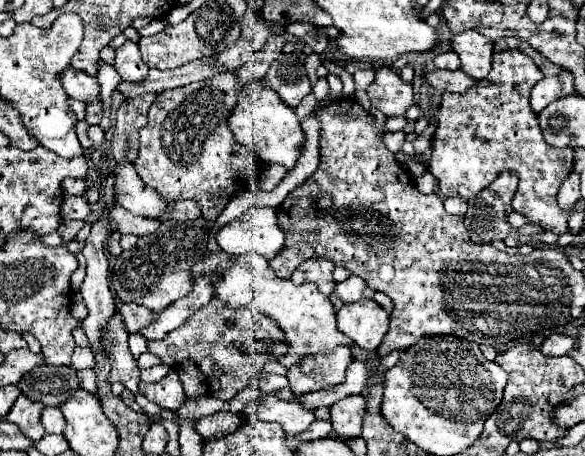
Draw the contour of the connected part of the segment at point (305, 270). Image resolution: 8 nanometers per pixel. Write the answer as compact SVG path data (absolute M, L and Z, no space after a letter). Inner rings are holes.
M309 259L305 263L299 265L299 269L295 269L295 273L291 275L291 281L295 285L301 285L301 283L315 283L319 287L321 293L329 295L333 289L335 289L335 283L333 283L333 269L335 265L327 259Z

